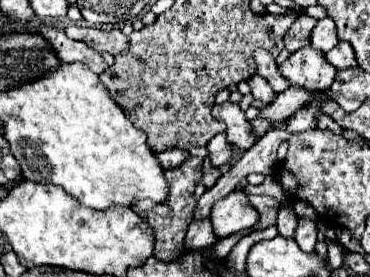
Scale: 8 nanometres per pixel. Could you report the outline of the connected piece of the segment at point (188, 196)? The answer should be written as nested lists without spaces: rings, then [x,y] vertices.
[[[189,158],[185,160],[179,168],[169,168],[165,170],[165,180],[169,184],[169,198],[161,204],[153,202],[153,200],[137,200],[131,204],[131,210],[141,216],[151,230],[155,232],[155,246],[153,246],[153,256],[157,260],[175,260],[183,250],[183,238],[187,232],[189,222],[193,220],[193,208],[197,204],[197,200],[203,196],[203,192],[207,190],[205,184],[201,182],[201,158]]]

